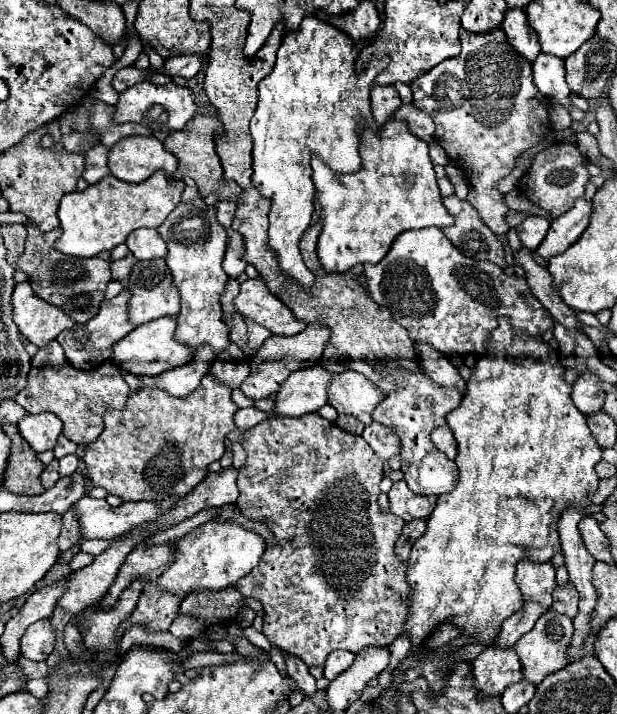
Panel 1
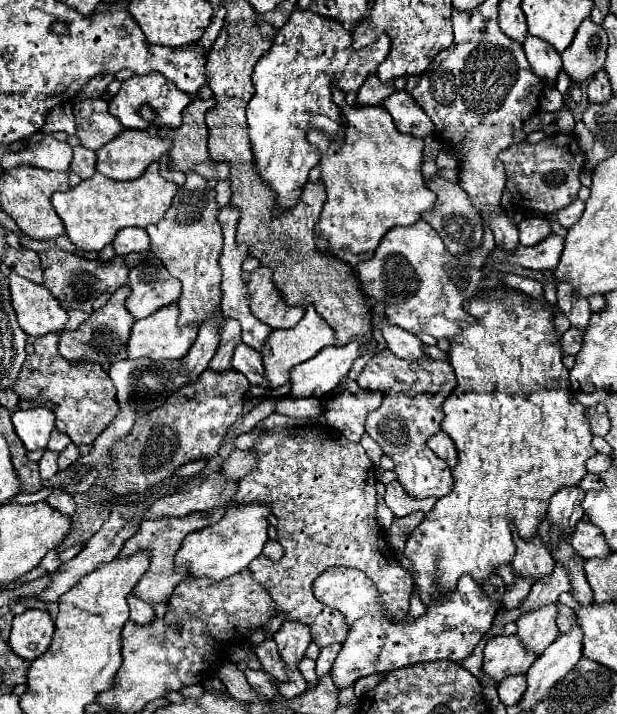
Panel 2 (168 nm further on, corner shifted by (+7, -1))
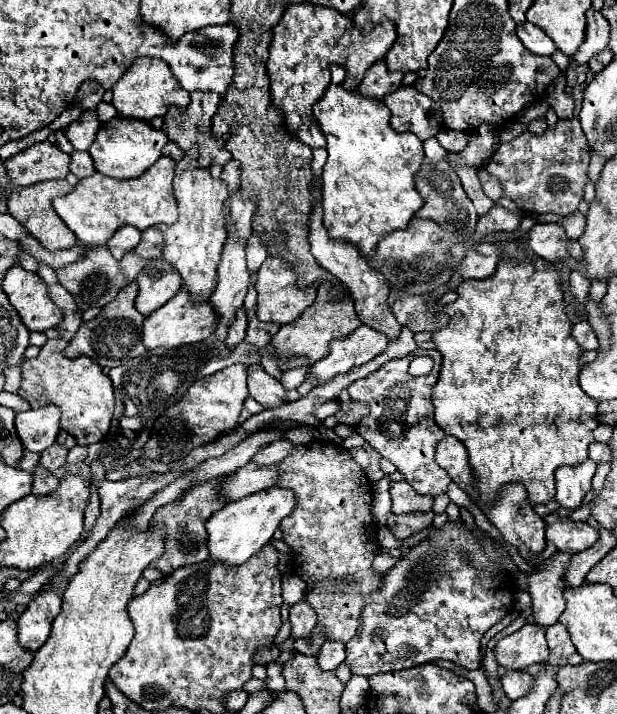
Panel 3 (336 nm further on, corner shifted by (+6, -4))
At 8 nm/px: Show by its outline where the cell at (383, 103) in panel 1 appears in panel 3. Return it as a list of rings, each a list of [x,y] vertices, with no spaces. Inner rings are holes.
[[[384,60],[376,62],[358,86],[358,92],[370,100],[382,100],[388,92],[396,92],[402,84],[402,72],[388,72]]]

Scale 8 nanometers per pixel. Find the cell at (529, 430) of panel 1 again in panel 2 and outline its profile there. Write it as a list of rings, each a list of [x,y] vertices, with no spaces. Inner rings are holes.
[[[497,287],[497,289],[489,289],[489,297],[483,299],[483,297],[475,297],[471,299],[467,305],[465,305],[465,311],[475,317],[475,323],[463,323],[461,325],[461,333],[457,333],[455,337],[451,337],[451,349],[449,349],[449,363],[455,371],[455,377],[457,377],[457,387],[453,389],[451,397],[447,397],[447,401],[443,403],[443,423],[441,423],[441,429],[453,439],[453,443],[457,445],[457,451],[459,451],[459,463],[457,467],[453,469],[453,479],[455,479],[455,485],[453,485],[453,491],[441,499],[437,499],[435,507],[425,515],[423,523],[411,533],[411,537],[407,539],[405,543],[405,555],[411,559],[413,563],[413,571],[415,571],[415,585],[419,589],[419,597],[425,605],[431,605],[431,599],[439,593],[445,593],[445,591],[451,591],[455,589],[457,585],[457,579],[465,573],[469,573],[479,585],[485,583],[485,579],[495,571],[497,565],[501,563],[509,563],[513,559],[513,539],[511,539],[511,529],[509,529],[509,523],[515,523],[519,535],[523,539],[531,539],[535,533],[537,533],[537,527],[541,523],[541,519],[545,517],[547,513],[547,507],[549,507],[549,499],[551,495],[565,487],[565,485],[577,485],[585,475],[587,475],[587,469],[585,469],[585,461],[595,453],[595,447],[591,445],[591,429],[589,429],[589,421],[585,417],[585,407],[575,401],[571,397],[571,381],[569,381],[569,371],[567,367],[561,363],[563,359],[563,351],[561,351],[561,341],[559,341],[559,335],[557,335],[557,329],[555,329],[555,323],[553,323],[553,307],[547,303],[547,301],[541,301],[541,299],[533,299],[533,297],[525,297],[521,291],[517,289],[505,289],[505,287]]]

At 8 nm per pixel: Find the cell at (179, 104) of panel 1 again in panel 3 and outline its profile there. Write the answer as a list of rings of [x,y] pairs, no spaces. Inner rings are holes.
[[[138,58],[112,86],[112,94],[112,104],[120,118],[134,118],[144,122],[150,122],[156,116],[164,116],[170,106],[176,106],[180,112],[184,112],[190,102],[190,94],[180,90],[180,84],[172,76],[168,64],[154,58]]]

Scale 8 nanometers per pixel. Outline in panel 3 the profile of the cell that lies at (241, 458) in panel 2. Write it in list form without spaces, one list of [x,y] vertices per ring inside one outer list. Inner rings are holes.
[[[276,440],[264,448],[260,448],[252,462],[258,464],[258,466],[272,466],[272,464],[278,464],[280,460],[284,460],[284,456],[288,456],[290,452],[294,450],[294,444],[288,442],[288,440]]]

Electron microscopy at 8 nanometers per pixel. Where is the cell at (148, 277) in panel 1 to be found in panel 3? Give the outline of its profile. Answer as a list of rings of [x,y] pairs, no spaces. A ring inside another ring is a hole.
[[[162,258],[148,260],[140,274],[136,276],[136,282],[138,282],[136,310],[144,316],[164,306],[182,288],[182,278],[178,276],[176,268],[172,268]]]

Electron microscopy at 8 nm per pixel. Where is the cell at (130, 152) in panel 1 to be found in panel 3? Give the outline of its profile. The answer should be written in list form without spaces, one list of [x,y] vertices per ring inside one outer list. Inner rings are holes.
[[[116,116],[110,122],[102,124],[88,154],[94,160],[96,172],[110,176],[110,178],[128,180],[128,178],[138,178],[140,174],[144,174],[162,156],[162,148],[166,144],[168,144],[168,136],[162,130],[152,128],[150,122],[140,122],[132,118],[124,120]]]

